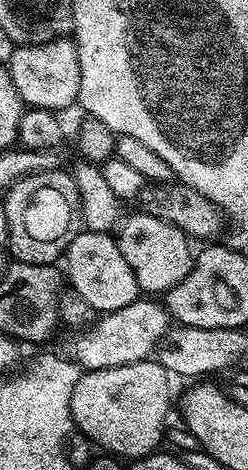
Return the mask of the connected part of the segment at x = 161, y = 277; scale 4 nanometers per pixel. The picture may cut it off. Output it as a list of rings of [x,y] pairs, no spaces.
[[[137,213],[126,219],[119,224],[118,242],[122,249],[122,257],[126,257],[130,269],[134,269],[134,277],[141,292],[156,297],[178,285],[178,281],[182,281],[182,277],[190,273],[194,262],[194,250],[192,251],[191,247],[193,244],[189,236],[184,235],[182,229],[153,215]]]

